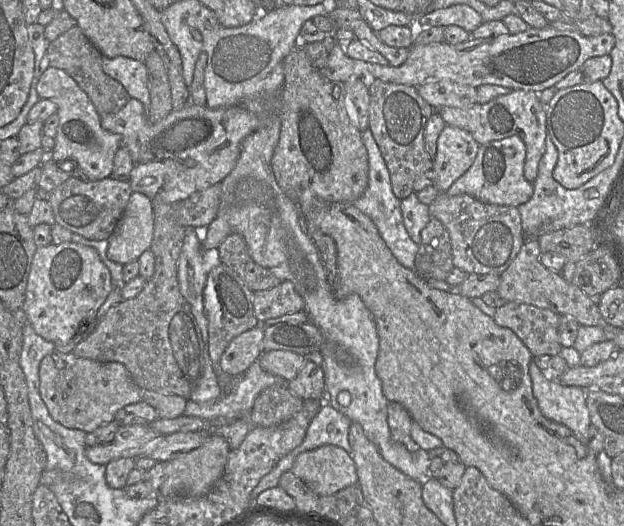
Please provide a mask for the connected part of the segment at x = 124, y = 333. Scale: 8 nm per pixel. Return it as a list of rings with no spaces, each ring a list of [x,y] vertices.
[[[153,199],[152,203],[154,209],[154,236],[150,249],[155,257],[153,276],[136,297],[123,300],[112,306],[94,331],[82,340],[72,353],[80,358],[122,363],[135,383],[142,389],[174,394],[189,400],[204,375],[205,344],[191,307],[180,292],[177,276],[177,261],[186,235],[186,227],[181,226],[175,220],[172,203],[165,203],[159,199]]]

